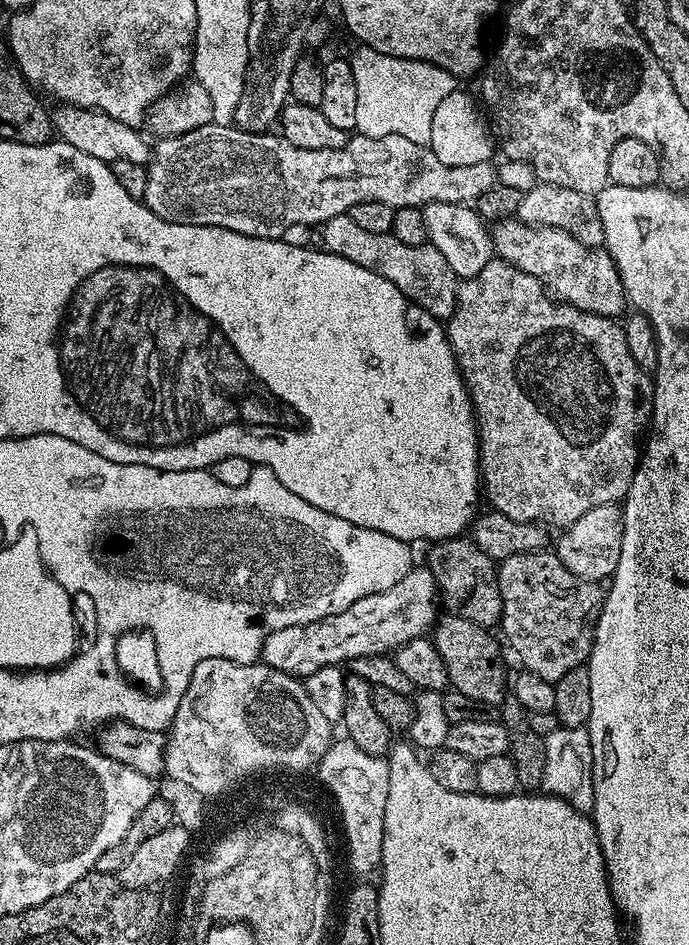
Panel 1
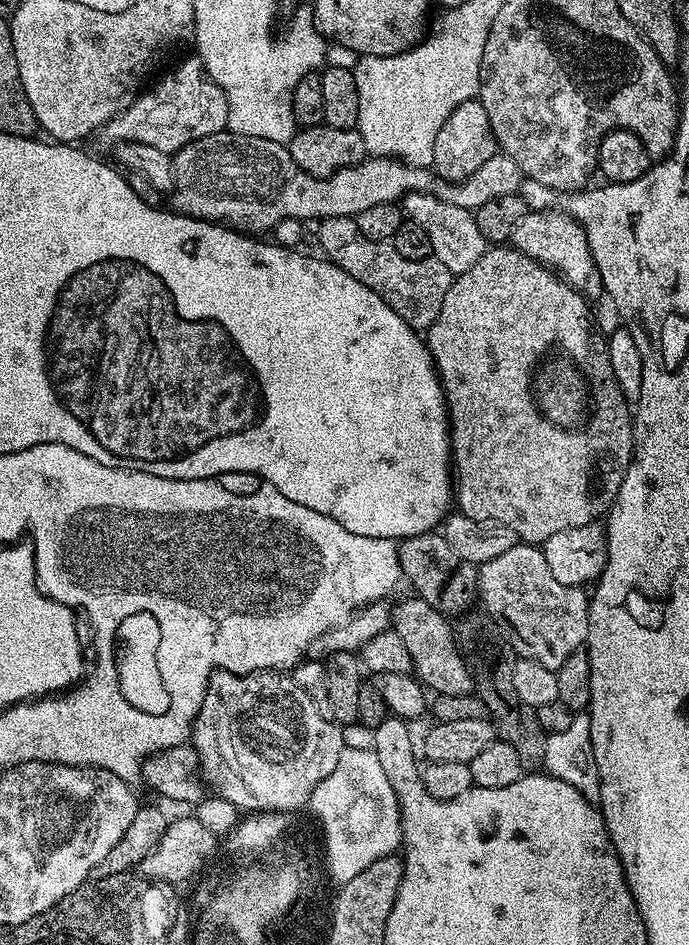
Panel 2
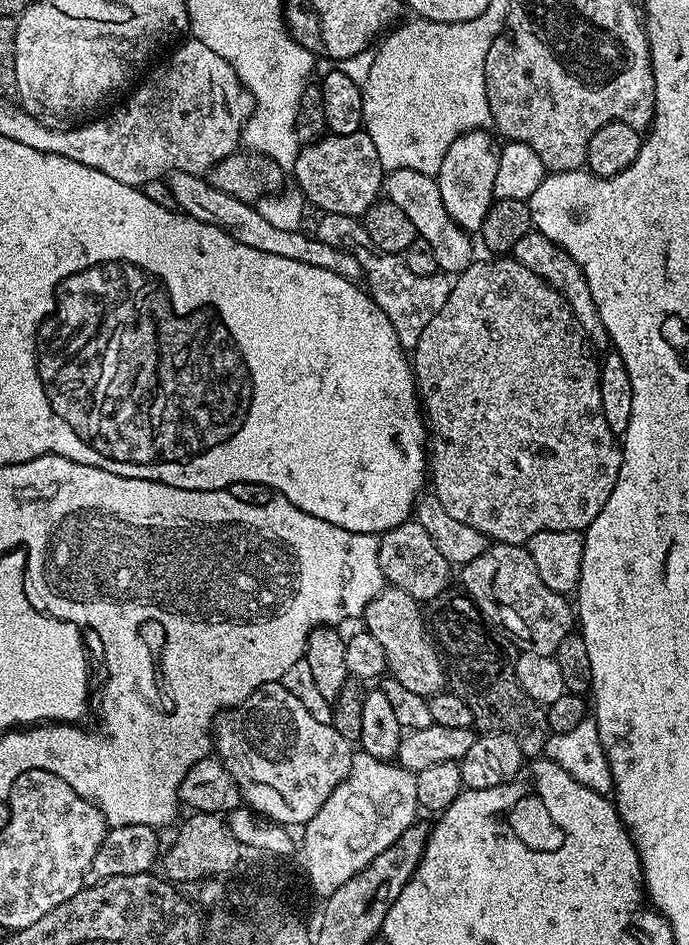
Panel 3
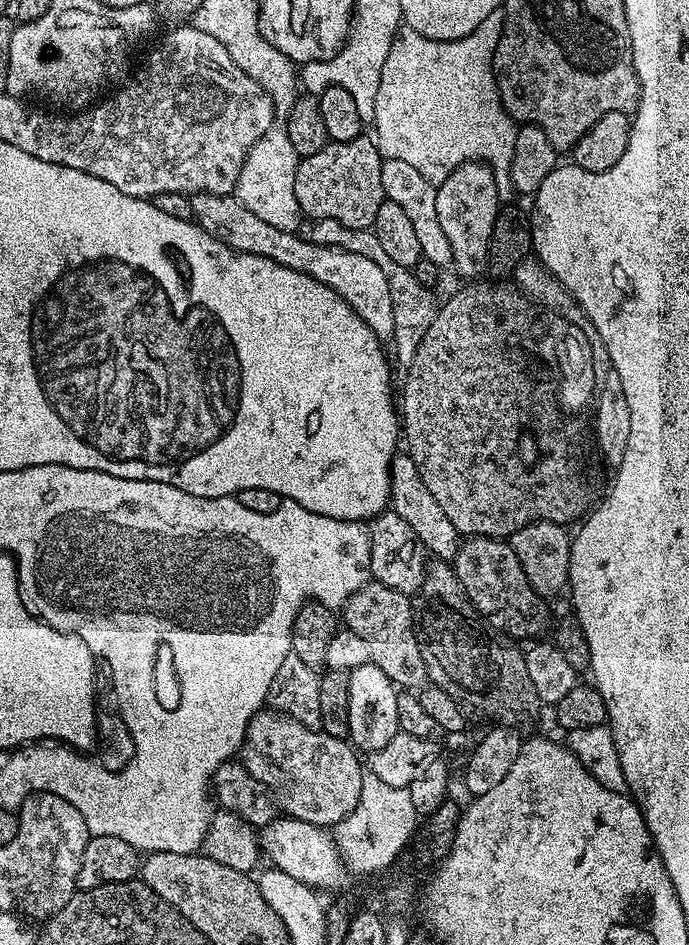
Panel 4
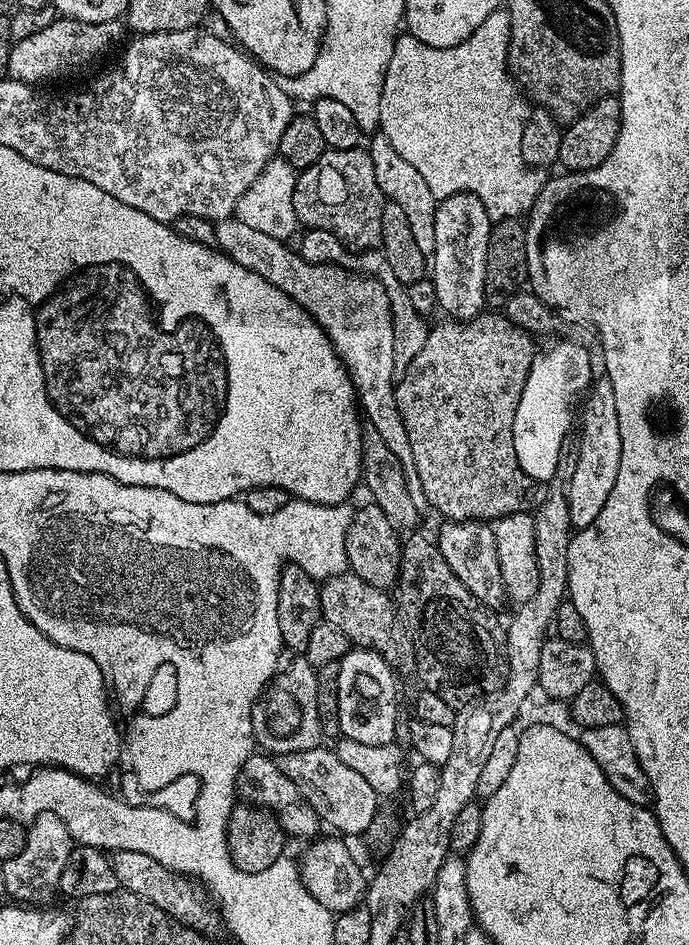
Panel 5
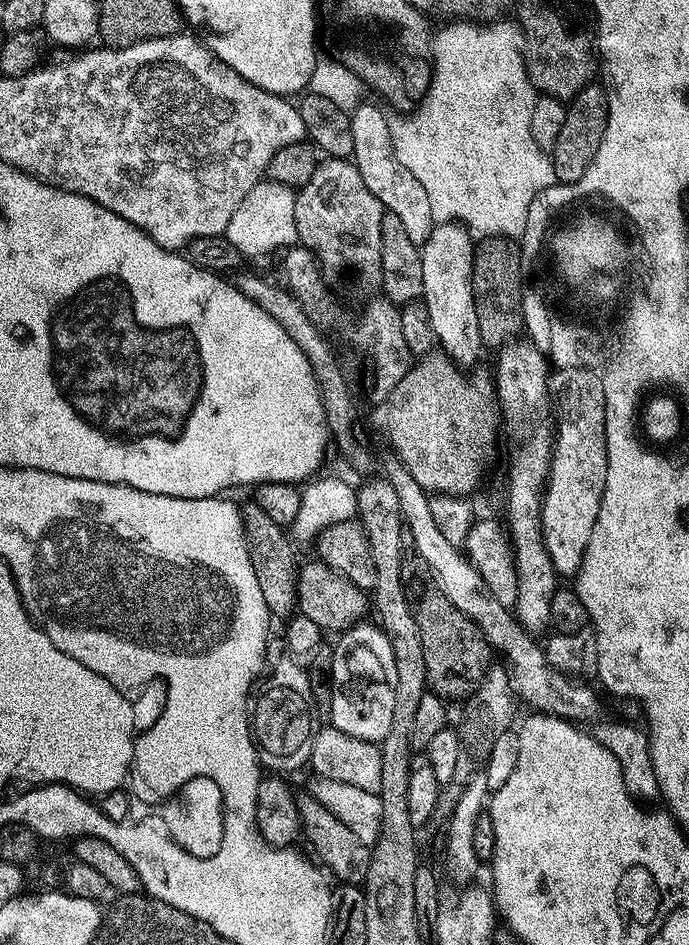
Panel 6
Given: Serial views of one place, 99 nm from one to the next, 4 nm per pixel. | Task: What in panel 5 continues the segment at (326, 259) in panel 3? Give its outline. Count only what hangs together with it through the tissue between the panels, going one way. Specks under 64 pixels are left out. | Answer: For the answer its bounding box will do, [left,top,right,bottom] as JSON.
[215,216,427,506]

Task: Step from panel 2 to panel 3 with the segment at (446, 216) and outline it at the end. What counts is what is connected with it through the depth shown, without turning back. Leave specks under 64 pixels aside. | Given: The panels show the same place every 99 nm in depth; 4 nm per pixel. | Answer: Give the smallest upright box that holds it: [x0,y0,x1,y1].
[383,170,474,274]

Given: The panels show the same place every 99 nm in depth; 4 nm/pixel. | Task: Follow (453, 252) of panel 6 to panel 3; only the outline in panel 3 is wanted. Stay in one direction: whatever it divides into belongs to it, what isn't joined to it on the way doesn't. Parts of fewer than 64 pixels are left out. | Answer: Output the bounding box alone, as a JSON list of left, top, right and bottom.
[435,130,500,234]

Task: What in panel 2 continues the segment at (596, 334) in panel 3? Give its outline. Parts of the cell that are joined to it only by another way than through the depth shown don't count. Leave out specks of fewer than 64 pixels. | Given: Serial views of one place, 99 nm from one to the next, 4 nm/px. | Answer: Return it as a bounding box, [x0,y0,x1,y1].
[511,210,605,302]

